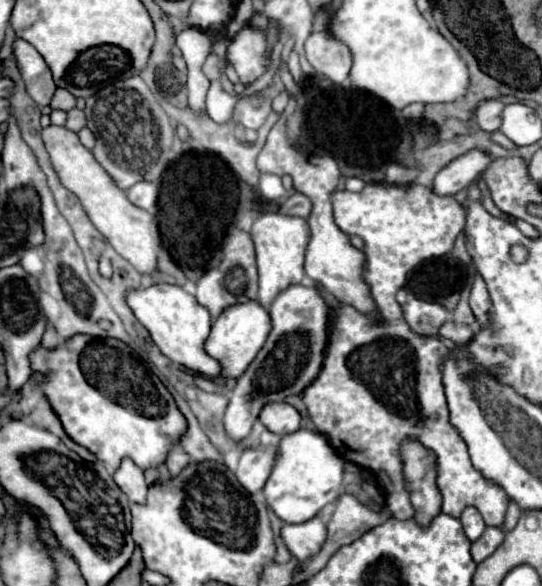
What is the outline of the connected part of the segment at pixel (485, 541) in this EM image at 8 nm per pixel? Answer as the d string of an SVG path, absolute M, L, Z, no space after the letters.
M486 528L484 534L476 542L472 542L472 558L476 564L480 564L488 554L490 554L490 528Z

